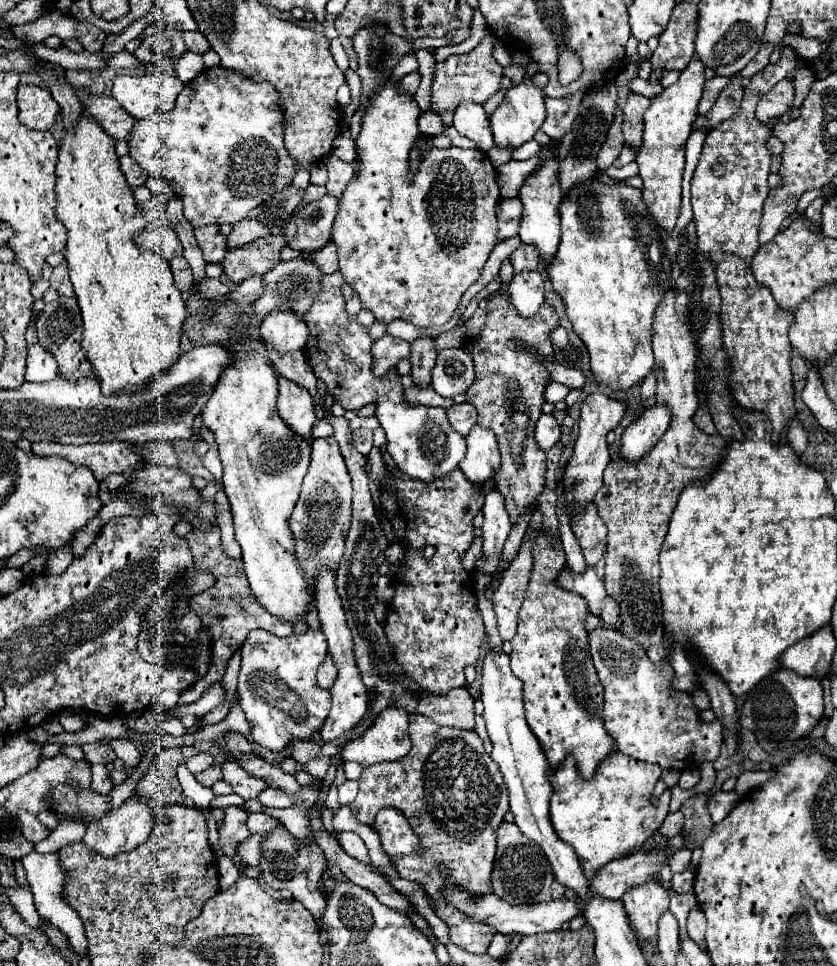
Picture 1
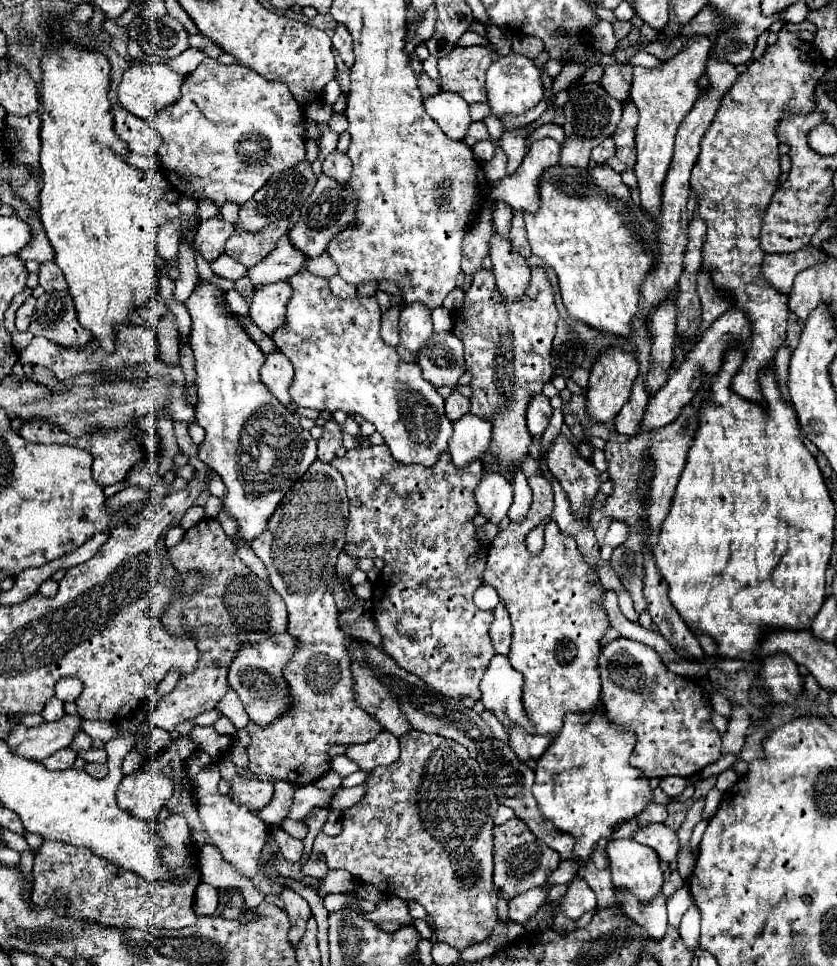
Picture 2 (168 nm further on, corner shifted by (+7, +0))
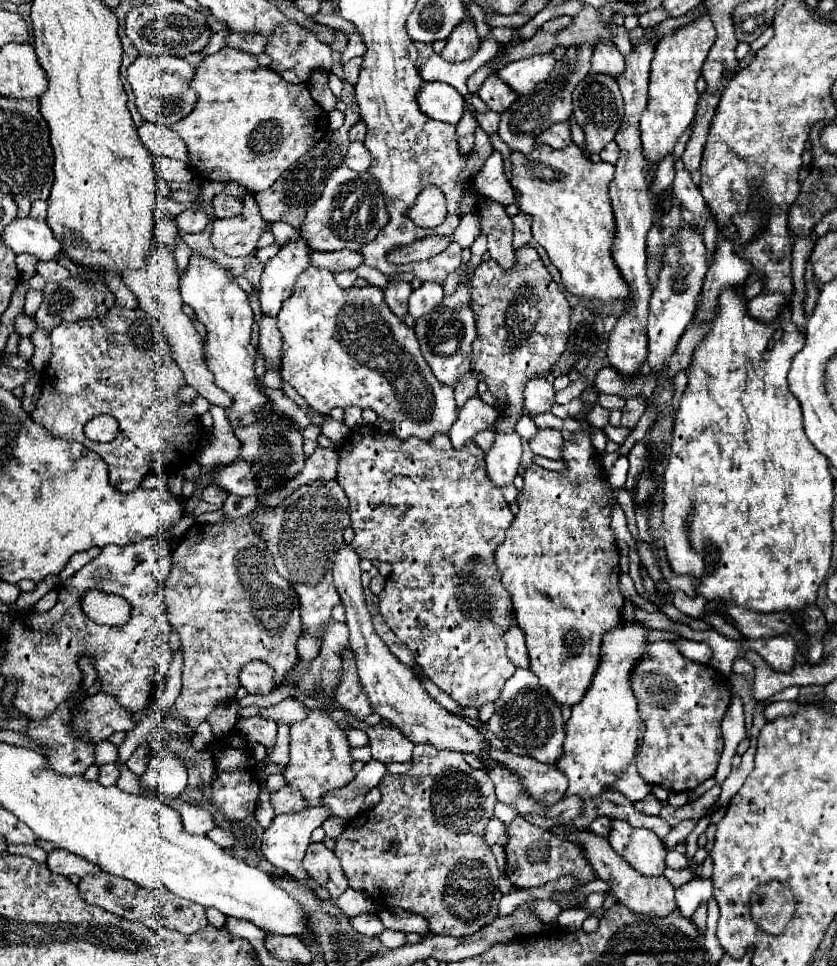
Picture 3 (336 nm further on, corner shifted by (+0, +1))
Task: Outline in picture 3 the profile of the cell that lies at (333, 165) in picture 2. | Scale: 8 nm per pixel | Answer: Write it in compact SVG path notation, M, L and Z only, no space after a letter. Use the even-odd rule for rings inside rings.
M353 141L353 143L349 145L349 149L347 149L347 155L345 155L343 163L345 163L349 169L361 173L361 171L367 171L367 169L369 169L371 157L369 157L369 153L367 153L367 149L363 147L361 141Z

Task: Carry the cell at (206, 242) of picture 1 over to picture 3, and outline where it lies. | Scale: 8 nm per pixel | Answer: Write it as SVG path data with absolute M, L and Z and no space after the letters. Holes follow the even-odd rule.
M249 193L249 207L245 205L239 217L213 221L211 245L229 257L243 257L253 253L257 239L265 231L265 227L267 223L263 223L263 219L259 217L255 199Z

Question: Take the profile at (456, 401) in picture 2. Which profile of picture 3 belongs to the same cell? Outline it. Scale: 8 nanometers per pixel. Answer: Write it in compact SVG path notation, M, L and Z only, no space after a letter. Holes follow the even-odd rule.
M467 373L455 385L455 401L457 401L457 407L463 407L465 401L471 399L471 397L475 397L475 395L477 395L477 377L473 373Z

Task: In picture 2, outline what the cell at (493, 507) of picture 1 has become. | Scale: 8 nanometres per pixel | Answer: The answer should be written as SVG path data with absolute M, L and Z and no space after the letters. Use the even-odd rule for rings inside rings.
M484 470L480 484L476 488L476 502L480 506L480 514L486 516L490 522L500 524L512 500L514 500L512 484L500 472Z

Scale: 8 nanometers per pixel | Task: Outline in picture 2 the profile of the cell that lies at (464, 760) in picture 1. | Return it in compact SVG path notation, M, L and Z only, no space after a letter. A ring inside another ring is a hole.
M414 730L400 738L400 748L400 760L372 770L372 776L364 782L368 788L366 798L344 810L340 818L342 832L338 836L318 834L314 850L324 854L332 870L346 870L364 884L372 884L384 896L422 904L436 924L438 940L464 950L482 942L498 918L498 896L492 884L492 828L498 800L488 790L488 780L478 762L470 758L464 746L436 734Z

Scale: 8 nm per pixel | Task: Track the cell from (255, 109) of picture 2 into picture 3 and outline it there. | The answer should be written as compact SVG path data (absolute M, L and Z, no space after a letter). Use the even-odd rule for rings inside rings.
M225 47L219 53L205 57L195 69L191 89L197 93L195 109L191 115L175 123L175 131L187 143L191 171L195 177L209 181L235 181L249 193L269 189L285 169L289 169L321 139L327 127L327 113L313 101L305 85L283 81L275 71L259 67L257 59L249 53L239 53Z

